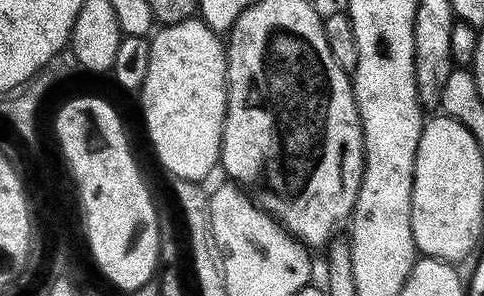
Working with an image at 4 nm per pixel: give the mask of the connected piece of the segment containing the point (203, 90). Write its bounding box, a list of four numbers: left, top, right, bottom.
[140,17,226,180]

